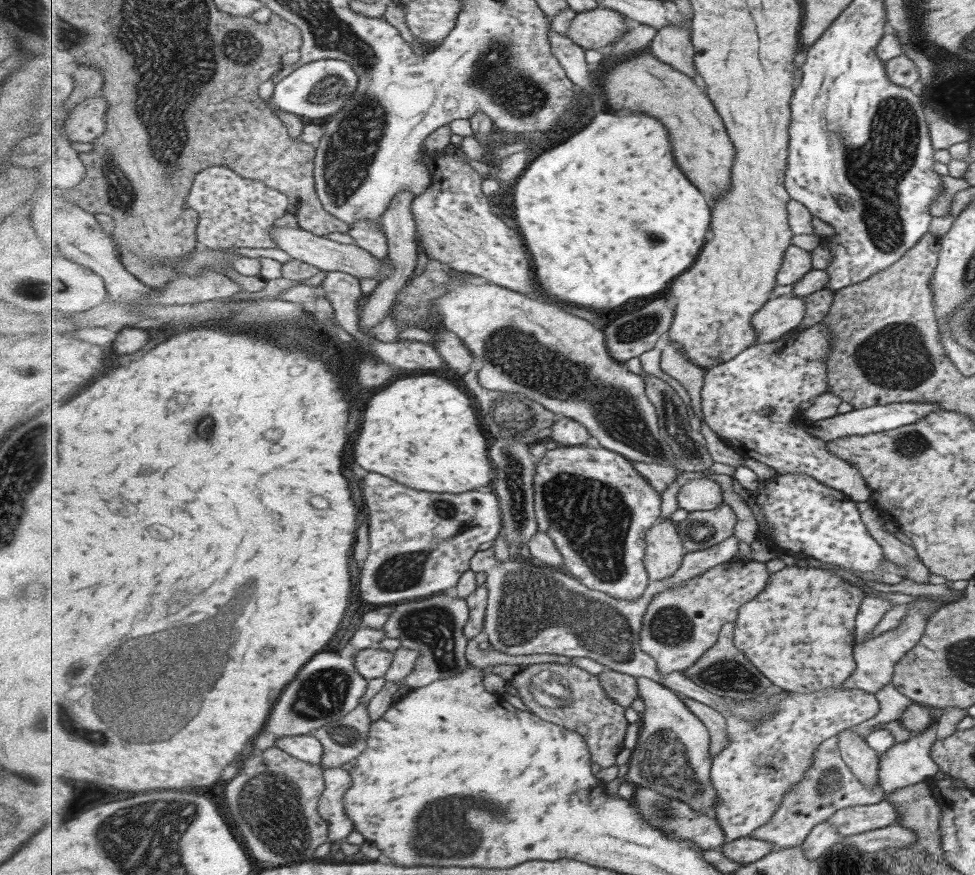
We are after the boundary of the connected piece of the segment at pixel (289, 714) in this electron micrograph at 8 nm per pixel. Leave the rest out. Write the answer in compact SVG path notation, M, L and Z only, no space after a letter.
M348 649L344 652L331 651L317 654L317 658L313 658L313 662L305 666L301 674L297 674L297 682L295 684L291 682L285 688L285 694L281 694L279 708L277 706L273 708L273 712L269 715L269 722L261 731L253 750L267 750L275 747L276 740L283 736L313 734L318 728L343 719L361 704L367 686L369 680L357 671L355 651Z

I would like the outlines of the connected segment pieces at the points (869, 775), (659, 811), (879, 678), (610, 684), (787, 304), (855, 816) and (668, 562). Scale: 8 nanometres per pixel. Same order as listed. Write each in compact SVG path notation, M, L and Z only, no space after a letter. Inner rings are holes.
M848 729L840 730L837 735L837 749L844 763L859 782L868 790L878 788L878 756L865 744L864 737Z
M634 786L633 802L637 805L645 821L651 823L654 827L663 829L669 837L693 841L695 845L704 850L720 850L723 844L727 843L725 831L719 826L719 822L713 819L709 814L693 810L691 804L669 798L657 790L645 788L645 786Z
M913 595L913 600L906 604L907 611L898 626L881 633L881 635L871 636L863 644L856 644L853 650L856 663L855 672L840 684L841 689L859 689L869 691L869 693L879 692L885 684L890 682L894 664L917 644L926 622L939 604L945 603L935 596Z
M613 669L605 670L598 676L609 697L617 699L619 705L629 708L638 699L637 677Z
M781 295L773 297L753 318L759 338L757 343L773 342L786 336L804 321L807 303L804 297Z
M881 800L875 804L848 806L835 810L825 821L833 823L841 837L880 829L897 822L893 803Z
M670 520L658 522L648 530L646 542L644 563L651 582L672 577L681 568L686 556L684 539L677 524Z

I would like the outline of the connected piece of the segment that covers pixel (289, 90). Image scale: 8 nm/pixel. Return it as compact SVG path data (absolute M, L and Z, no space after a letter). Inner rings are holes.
M335 58L317 60L297 68L277 83L275 93L267 105L274 113L281 110L281 112L299 114L305 121L324 123L349 104L349 100L353 98L359 86L358 82L359 78L354 67L345 60Z

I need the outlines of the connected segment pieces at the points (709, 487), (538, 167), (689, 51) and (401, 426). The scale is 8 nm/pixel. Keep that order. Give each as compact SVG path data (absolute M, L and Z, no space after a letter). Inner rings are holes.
M709 477L689 480L679 490L680 509L687 510L690 514L719 509L719 506L723 505L725 501L722 484L717 479L709 479Z
M607 110L599 114L587 128L578 132L566 140L565 144L543 152L520 174L514 182L514 220L521 227L524 234L525 245L528 246L529 254L533 260L539 286L551 298L559 298L558 302L575 302L589 308L619 308L627 304L633 298L641 296L653 296L661 290L665 290L677 276L681 276L686 270L693 266L693 262L699 257L701 248L707 241L707 232L711 228L712 208L707 204L707 198L691 184L691 180L683 174L679 168L673 146L671 146L671 134L665 130L665 124L661 120L647 113L631 113L629 116L617 116L614 111Z
M668 26L658 32L649 50L661 60L691 79L700 76L696 68L696 49L692 44L691 29Z
M427 374L397 380L389 388L375 394L365 408L365 420L361 426L363 434L355 448L357 462L365 470L385 474L405 486L429 492L467 492L491 482L493 468L487 456L489 442L481 430L473 400L445 378Z

